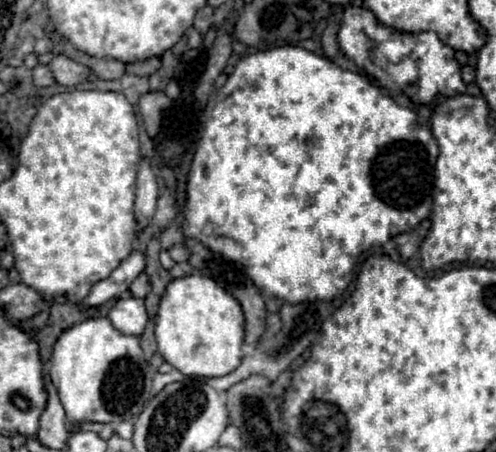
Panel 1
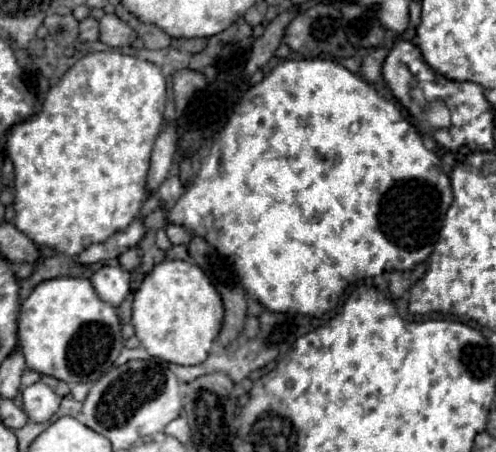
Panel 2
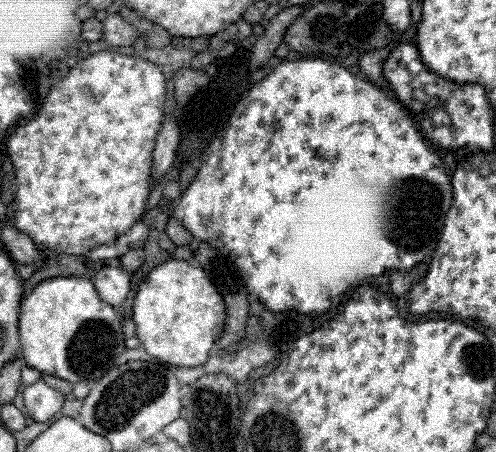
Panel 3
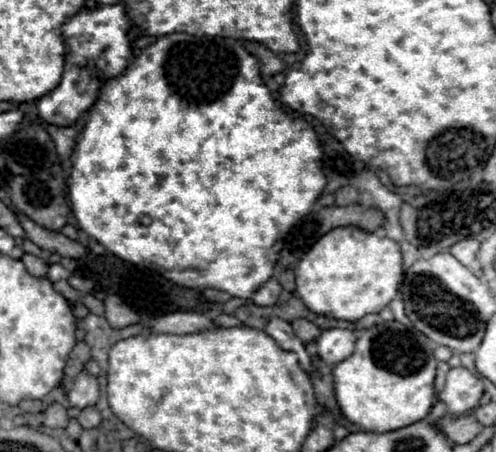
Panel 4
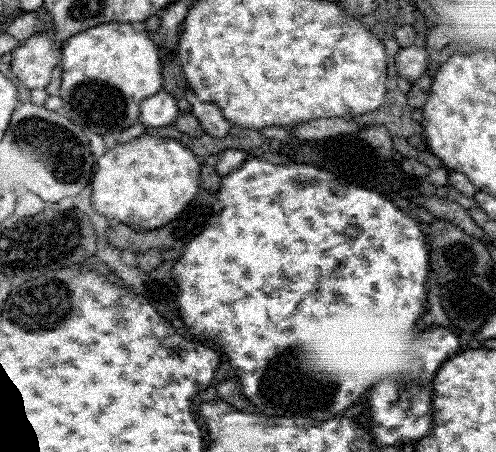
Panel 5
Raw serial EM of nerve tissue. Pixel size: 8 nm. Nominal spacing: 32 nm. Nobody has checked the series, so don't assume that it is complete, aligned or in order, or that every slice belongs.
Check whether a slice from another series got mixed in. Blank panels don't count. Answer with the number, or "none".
none

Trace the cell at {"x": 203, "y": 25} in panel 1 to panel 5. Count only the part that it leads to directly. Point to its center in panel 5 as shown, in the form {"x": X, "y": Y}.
{"x": 462, "y": 186}

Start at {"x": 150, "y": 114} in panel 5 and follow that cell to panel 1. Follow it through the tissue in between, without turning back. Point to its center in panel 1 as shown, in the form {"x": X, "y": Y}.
{"x": 129, "y": 316}

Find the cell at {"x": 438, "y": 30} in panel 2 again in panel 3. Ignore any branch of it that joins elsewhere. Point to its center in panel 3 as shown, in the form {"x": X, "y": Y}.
{"x": 479, "y": 23}

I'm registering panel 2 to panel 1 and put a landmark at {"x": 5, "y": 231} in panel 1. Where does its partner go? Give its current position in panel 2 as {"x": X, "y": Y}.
{"x": 11, "y": 171}

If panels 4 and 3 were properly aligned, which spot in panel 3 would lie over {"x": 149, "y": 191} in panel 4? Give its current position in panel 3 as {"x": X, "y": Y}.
{"x": 303, "y": 137}

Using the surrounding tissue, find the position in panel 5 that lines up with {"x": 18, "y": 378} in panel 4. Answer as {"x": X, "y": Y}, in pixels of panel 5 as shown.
{"x": 476, "y": 71}

